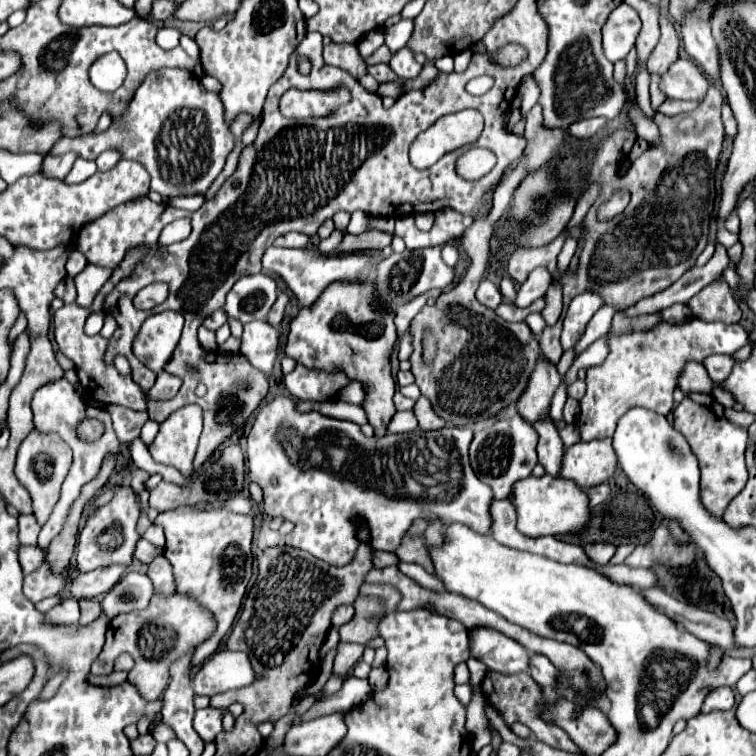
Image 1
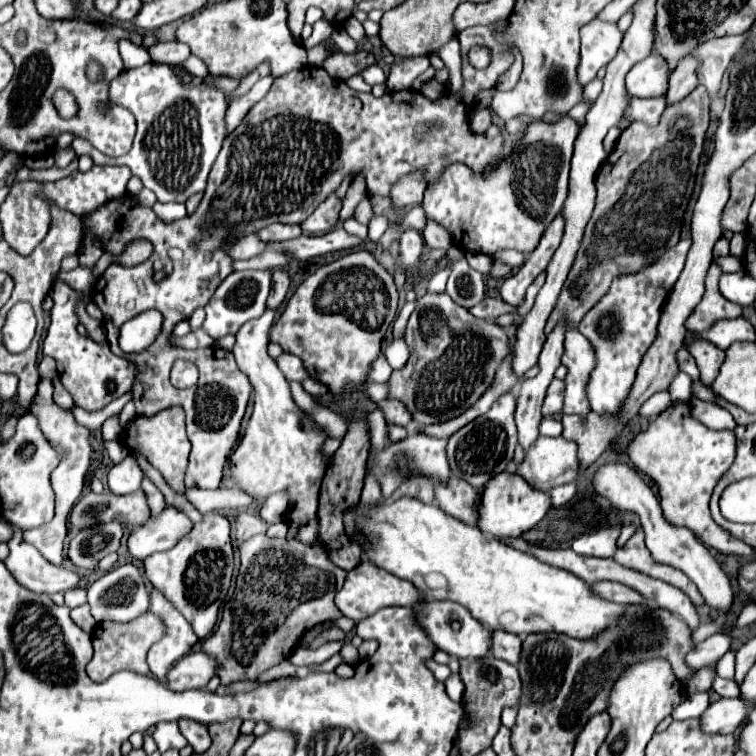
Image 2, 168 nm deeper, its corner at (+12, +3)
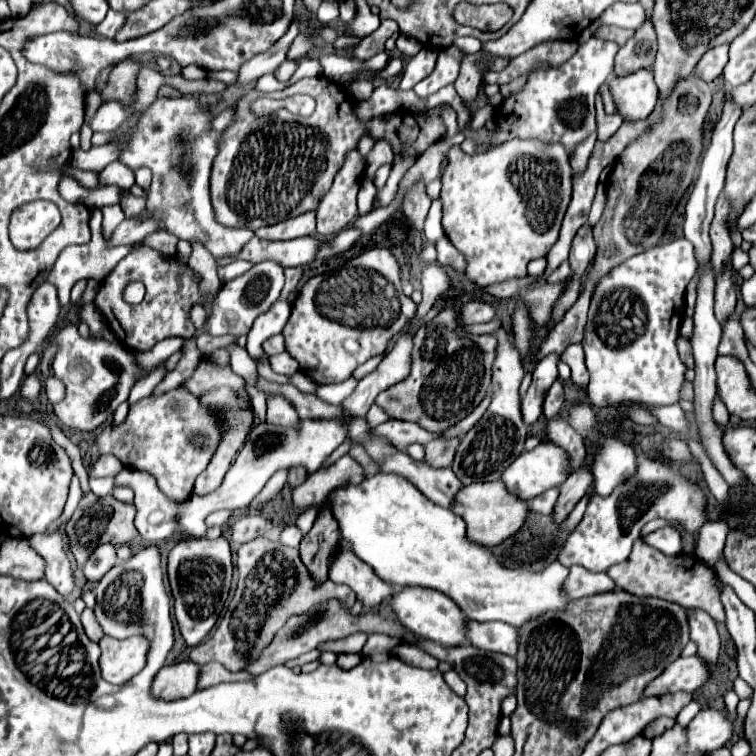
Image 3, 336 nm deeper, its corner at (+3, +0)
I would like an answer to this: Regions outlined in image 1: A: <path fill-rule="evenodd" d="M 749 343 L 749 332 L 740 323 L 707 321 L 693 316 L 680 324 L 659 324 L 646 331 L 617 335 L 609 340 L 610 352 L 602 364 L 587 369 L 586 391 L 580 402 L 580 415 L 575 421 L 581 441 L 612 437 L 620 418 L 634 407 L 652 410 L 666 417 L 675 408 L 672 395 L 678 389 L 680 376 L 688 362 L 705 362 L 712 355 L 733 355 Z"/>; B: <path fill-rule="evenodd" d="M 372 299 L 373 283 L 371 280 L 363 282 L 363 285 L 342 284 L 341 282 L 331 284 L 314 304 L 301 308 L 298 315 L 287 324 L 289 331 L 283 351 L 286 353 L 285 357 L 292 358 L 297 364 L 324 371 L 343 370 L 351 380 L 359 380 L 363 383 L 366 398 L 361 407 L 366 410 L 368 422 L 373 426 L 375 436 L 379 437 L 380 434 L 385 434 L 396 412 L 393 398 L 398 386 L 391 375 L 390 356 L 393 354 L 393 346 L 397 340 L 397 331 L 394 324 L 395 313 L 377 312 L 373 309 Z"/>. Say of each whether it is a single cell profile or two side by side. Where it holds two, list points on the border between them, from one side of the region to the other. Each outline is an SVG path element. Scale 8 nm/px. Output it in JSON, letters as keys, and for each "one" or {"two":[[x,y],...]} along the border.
{"A":"one","B":"one"}

